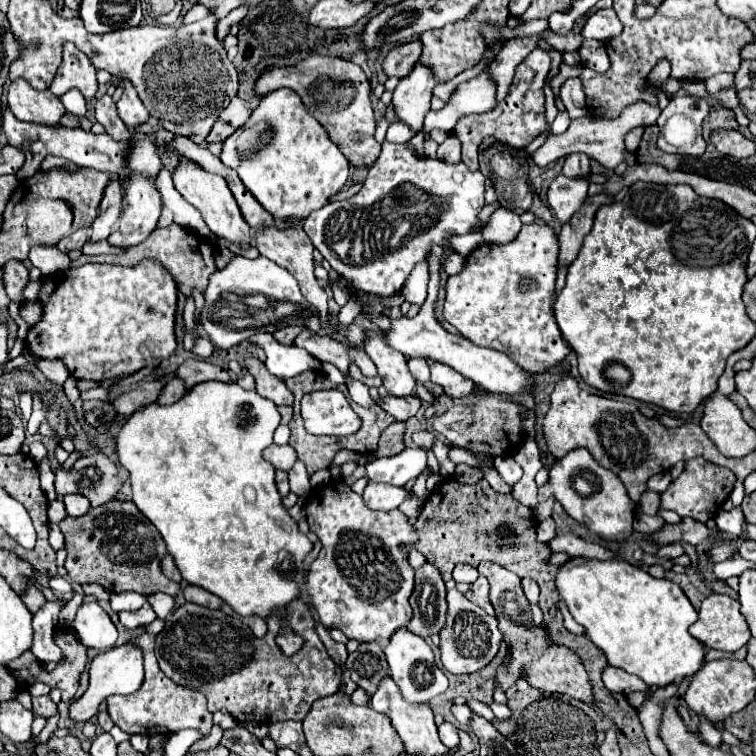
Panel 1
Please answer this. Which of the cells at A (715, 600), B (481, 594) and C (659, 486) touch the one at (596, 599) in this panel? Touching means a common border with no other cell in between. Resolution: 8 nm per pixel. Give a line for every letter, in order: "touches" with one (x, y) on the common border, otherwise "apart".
A: touches (694, 636)
B: apart
C: apart

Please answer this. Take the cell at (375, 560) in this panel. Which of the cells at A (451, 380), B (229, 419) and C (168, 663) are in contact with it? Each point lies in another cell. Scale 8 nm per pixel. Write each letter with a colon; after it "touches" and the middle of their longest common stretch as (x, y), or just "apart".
A: apart
B: touches (304, 580)
C: touches (312, 611)

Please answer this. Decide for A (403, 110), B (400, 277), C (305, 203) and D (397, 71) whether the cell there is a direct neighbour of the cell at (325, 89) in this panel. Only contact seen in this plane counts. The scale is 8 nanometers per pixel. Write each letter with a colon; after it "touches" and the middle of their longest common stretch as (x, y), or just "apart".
A: apart
B: touches (376, 157)
C: touches (314, 118)
D: apart

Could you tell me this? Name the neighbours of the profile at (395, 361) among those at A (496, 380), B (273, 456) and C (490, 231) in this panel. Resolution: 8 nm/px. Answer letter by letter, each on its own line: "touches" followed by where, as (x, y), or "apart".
A: touches (394, 347)
B: apart
C: apart

